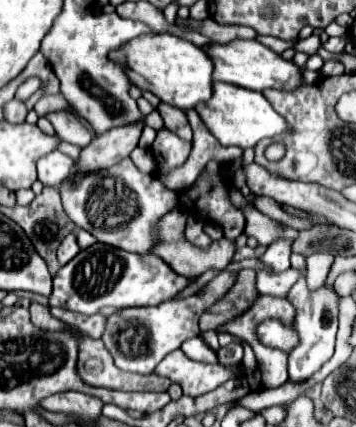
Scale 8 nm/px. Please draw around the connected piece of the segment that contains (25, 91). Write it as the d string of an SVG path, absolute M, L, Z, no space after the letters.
M29 78L17 89L16 98L25 102L39 89L40 84L41 82L39 78Z

